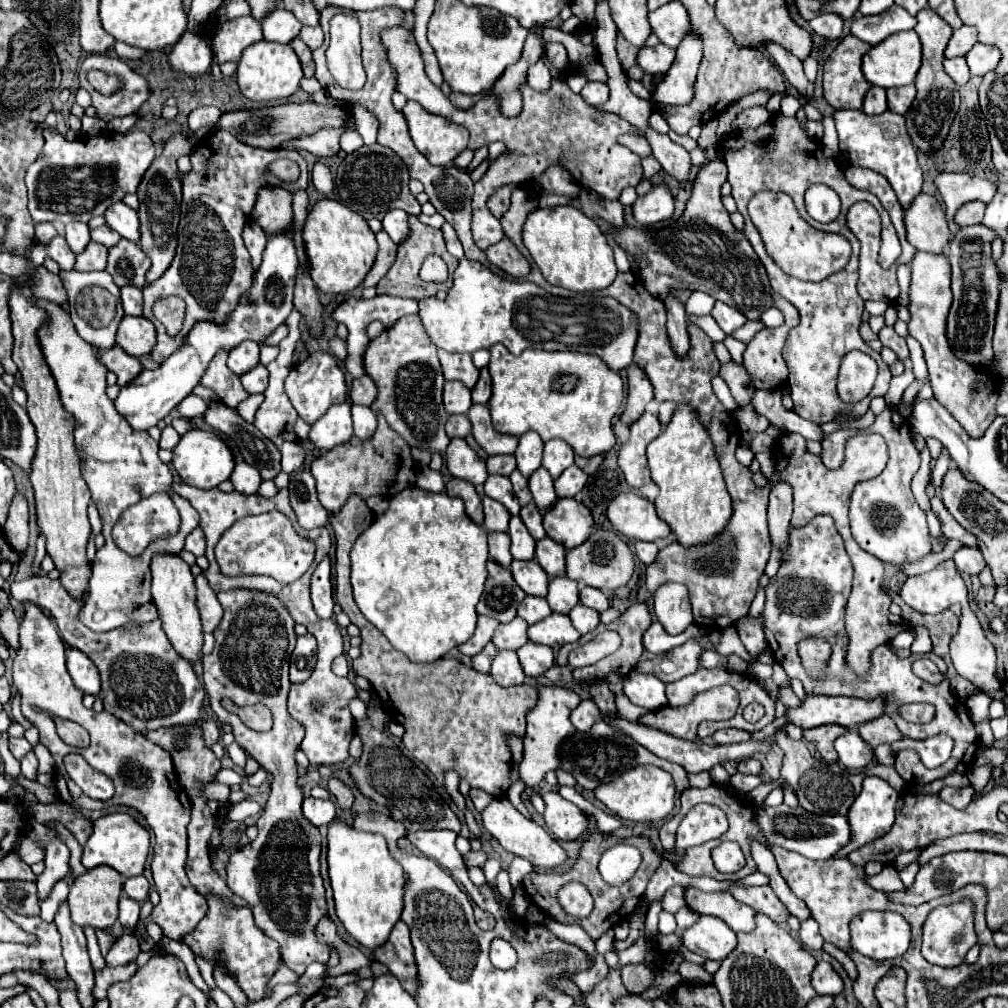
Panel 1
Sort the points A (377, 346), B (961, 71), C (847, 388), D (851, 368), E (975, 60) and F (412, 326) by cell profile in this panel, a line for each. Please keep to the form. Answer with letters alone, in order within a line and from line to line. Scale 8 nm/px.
A F
B
C D
E

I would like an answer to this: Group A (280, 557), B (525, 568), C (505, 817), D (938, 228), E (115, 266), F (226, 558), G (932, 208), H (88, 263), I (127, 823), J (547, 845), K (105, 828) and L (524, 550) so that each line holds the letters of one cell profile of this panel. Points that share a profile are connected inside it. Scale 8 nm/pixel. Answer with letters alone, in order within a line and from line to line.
A F
B
C J
D G
E
H
I K
L

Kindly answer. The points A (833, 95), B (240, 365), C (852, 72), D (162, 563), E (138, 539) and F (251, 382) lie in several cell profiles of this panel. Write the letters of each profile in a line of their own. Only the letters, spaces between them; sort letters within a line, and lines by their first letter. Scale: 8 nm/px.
A C
B
D
E
F

